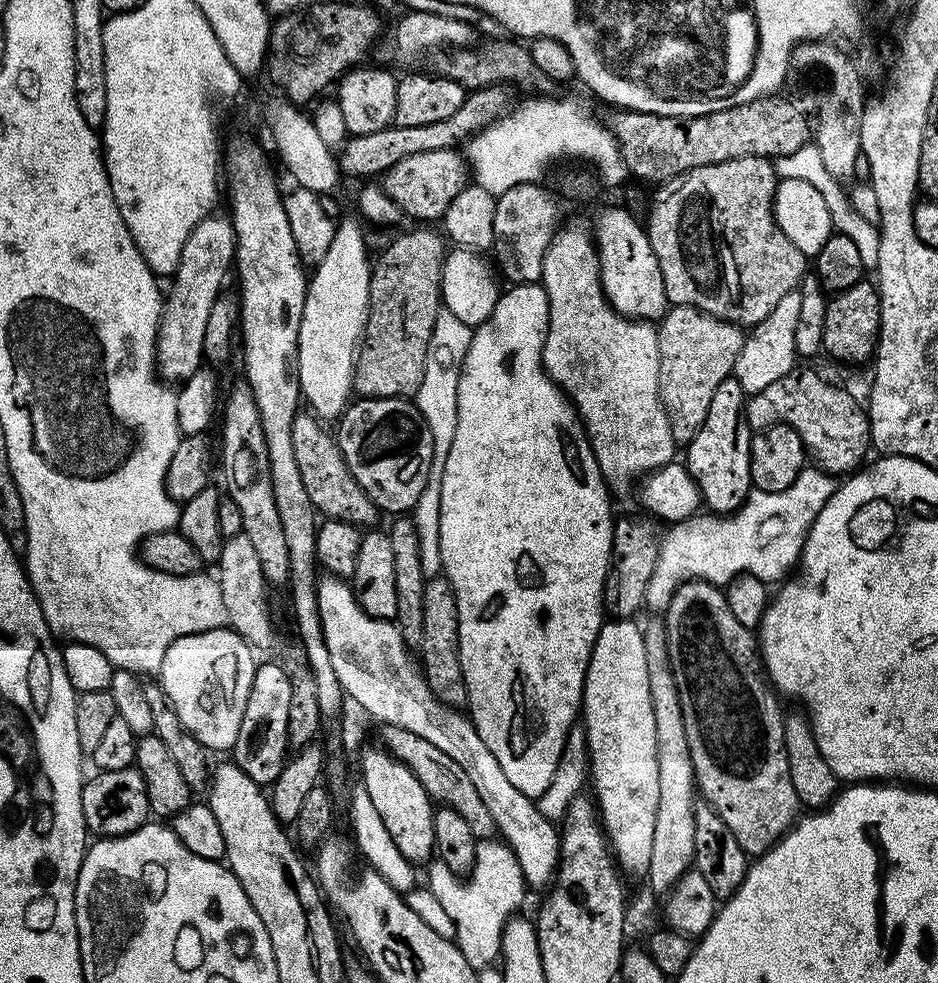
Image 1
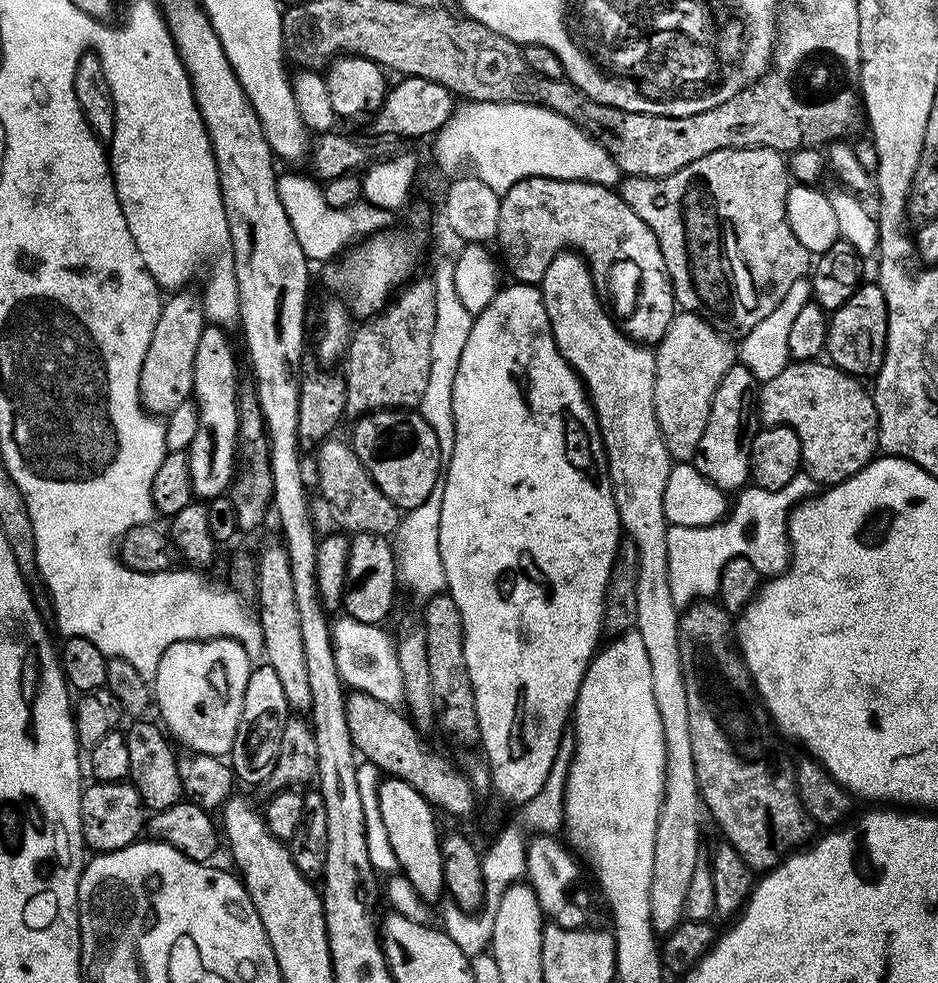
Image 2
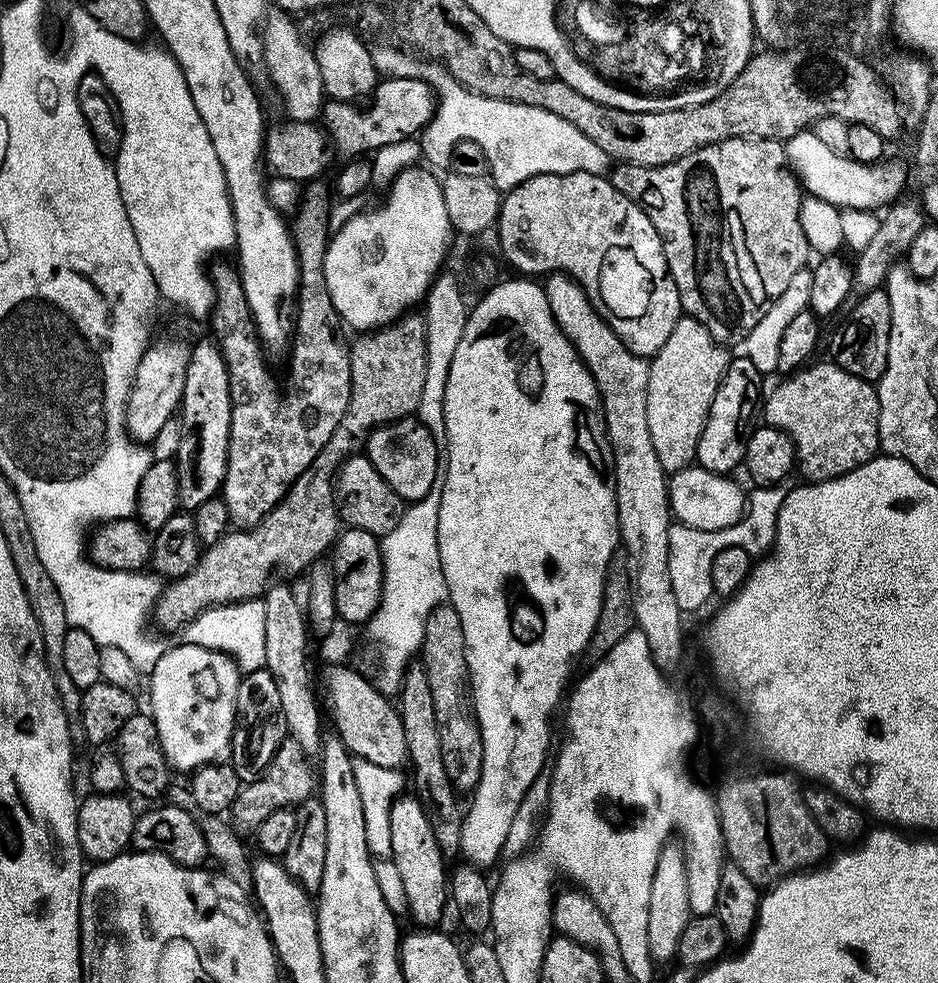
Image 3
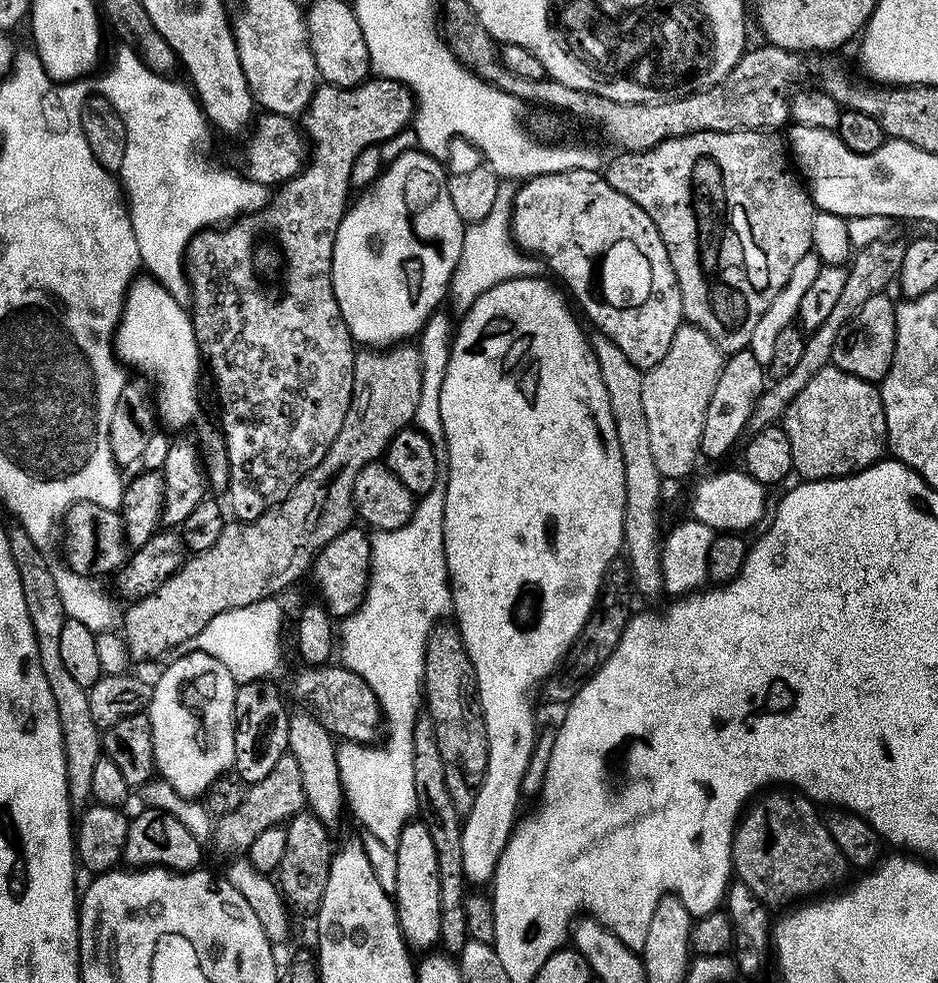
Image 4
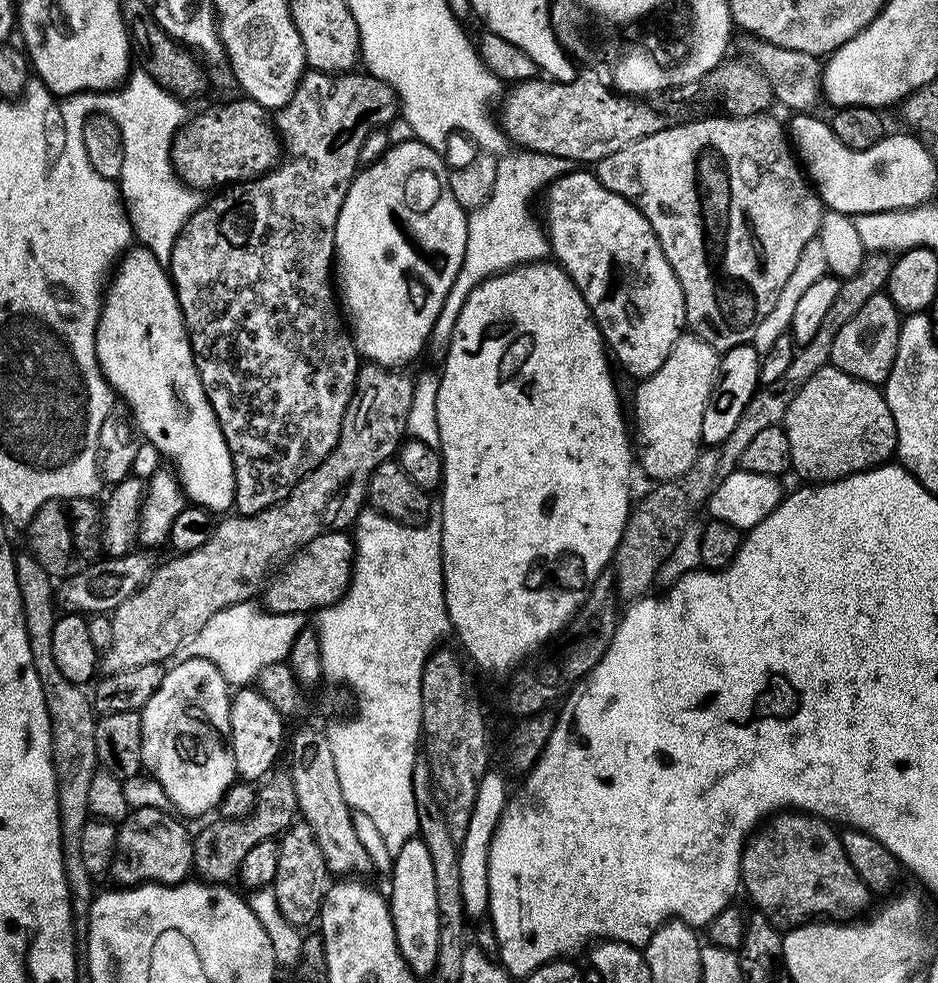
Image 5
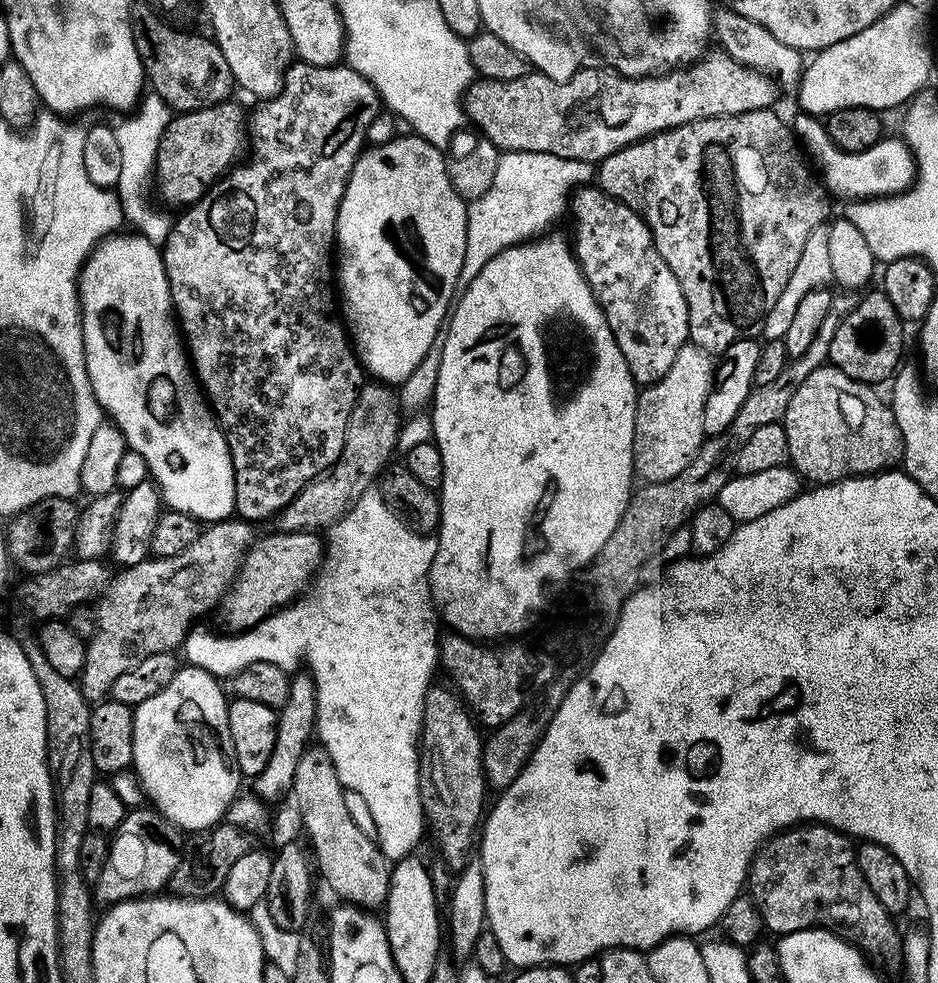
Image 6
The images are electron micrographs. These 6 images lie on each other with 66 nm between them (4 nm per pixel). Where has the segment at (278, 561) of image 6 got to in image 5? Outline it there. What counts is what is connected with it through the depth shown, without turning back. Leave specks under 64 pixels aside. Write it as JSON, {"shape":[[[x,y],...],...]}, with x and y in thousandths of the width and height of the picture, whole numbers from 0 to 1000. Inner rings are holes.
{"shape":[[[370,540],[345,541],[302,575],[303,583],[300,584],[299,590],[291,589],[280,599],[280,617],[287,623],[310,627],[325,625],[324,623],[333,625],[342,619],[351,619],[353,614],[360,613],[370,602],[375,592],[375,571],[378,568],[380,555]]]}

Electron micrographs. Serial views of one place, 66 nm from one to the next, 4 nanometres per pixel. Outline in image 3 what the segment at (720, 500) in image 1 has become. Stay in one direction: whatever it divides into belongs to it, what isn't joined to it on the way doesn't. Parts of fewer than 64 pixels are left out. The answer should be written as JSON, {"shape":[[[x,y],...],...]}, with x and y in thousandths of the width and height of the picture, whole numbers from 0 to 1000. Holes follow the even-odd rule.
{"shape":[[[793,360],[781,361],[776,367],[776,375],[772,378],[770,389],[765,393],[765,397],[761,401],[761,409],[755,418],[755,424],[751,430],[748,437],[748,446],[744,450],[744,458],[742,459],[741,471],[745,475],[757,478],[758,480],[767,480],[769,482],[784,481],[784,476],[787,477],[793,471],[793,448],[791,445],[794,443],[795,436],[803,430],[802,418],[807,418],[808,408],[810,403],[810,388],[812,381],[807,372],[804,372],[800,364]]]}

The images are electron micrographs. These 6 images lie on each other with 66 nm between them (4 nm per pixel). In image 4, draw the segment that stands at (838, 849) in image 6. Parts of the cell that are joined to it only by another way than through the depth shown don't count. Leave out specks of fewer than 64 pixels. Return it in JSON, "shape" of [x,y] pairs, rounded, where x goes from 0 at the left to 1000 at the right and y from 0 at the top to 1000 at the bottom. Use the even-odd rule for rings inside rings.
{"shape":[[[823,804],[811,809],[785,839],[780,854],[784,894],[800,901],[820,925],[827,926],[843,916],[857,918],[873,913],[890,904],[900,891],[902,876],[898,865],[889,861],[885,844],[881,844],[875,827],[870,825],[871,819],[848,804]]]}

